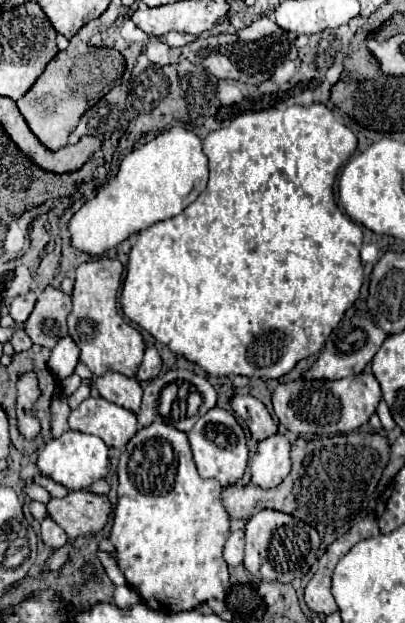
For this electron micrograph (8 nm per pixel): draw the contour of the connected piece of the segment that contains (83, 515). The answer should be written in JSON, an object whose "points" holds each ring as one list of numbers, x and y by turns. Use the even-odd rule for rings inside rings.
{"points":[[69,491,67,497,51,499,47,503,47,515,67,531,69,539,81,537,91,531,101,531,109,511,109,499,93,495,89,491]]}

